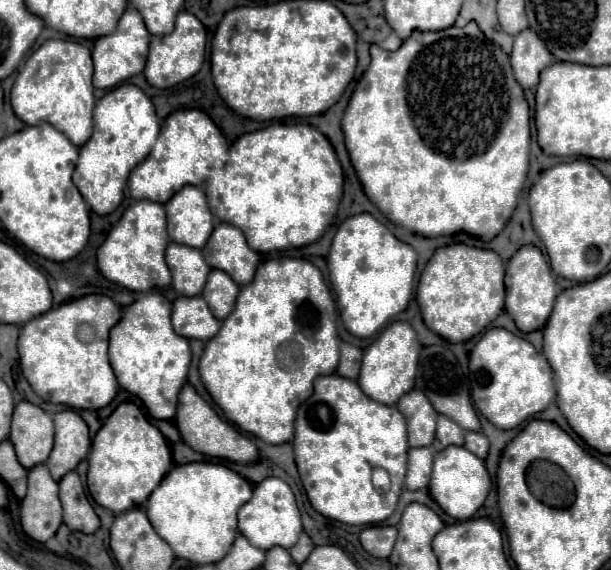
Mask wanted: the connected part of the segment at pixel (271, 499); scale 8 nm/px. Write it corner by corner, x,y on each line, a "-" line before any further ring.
267,477
265,481
257,483
253,489
253,497
239,509
237,519
239,519
239,531
251,541
251,545
263,551
275,545
289,549
297,543
297,537
303,531
301,515
299,515
293,491
279,477

